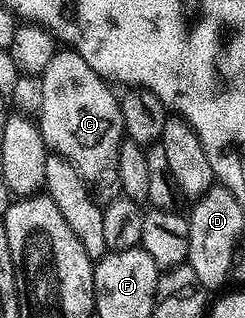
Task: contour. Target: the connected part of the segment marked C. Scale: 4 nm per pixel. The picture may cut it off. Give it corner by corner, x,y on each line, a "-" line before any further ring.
67,47
57,48
54,59
50,59
46,71
39,76
42,79
42,107
38,114
38,124
44,144
51,152
74,163
78,175
82,175
97,201
107,203
121,196
118,147
126,140
126,134
122,123
120,97
112,94
113,86
100,77
98,71
94,71
94,67
90,67
90,63
86,63
86,59
82,59
82,55
78,55
75,49

